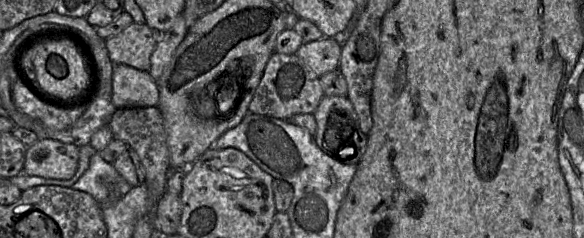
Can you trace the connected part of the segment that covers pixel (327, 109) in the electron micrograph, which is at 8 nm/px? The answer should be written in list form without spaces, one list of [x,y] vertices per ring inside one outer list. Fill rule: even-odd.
[[[325,95],[313,114],[316,120],[316,132],[314,139],[317,145],[323,149],[326,148],[324,136],[328,127],[328,121],[329,124],[333,123],[335,120],[340,122],[340,120],[344,121],[344,119],[349,119],[351,121],[351,126],[353,127],[353,141],[355,144],[347,145],[346,149],[344,149],[344,154],[341,154],[339,150],[328,151],[339,161],[347,161],[344,157],[347,156],[348,153],[351,154],[351,157],[355,155],[357,140],[362,140],[363,142],[367,142],[368,140],[368,135],[365,135],[361,131],[358,117],[355,113],[353,105],[346,96]]]

